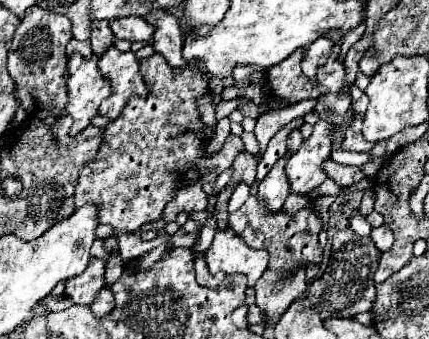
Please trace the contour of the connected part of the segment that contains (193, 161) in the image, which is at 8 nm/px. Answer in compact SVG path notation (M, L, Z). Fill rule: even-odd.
M163 55L141 61L141 75L149 87L145 99L131 97L123 115L103 131L103 143L95 161L83 167L75 191L75 207L83 203L99 203L99 221L117 231L135 233L149 221L159 221L173 189L203 179L207 195L213 193L215 177L229 169L235 155L243 151L241 141L225 141L221 151L209 157L203 151L205 139L213 137L201 119L195 97L205 95L207 81L195 67L175 69Z

